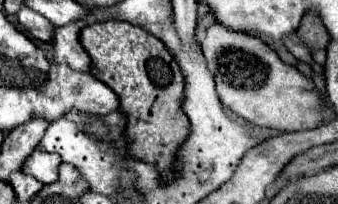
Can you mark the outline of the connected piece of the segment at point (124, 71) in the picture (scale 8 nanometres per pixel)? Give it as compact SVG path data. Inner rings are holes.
M118 20L88 24L80 32L80 42L92 58L92 76L120 96L120 110L128 120L126 136L132 140L130 154L156 164L168 178L172 178L176 148L188 136L188 118L180 108L184 78L172 54L144 28Z

